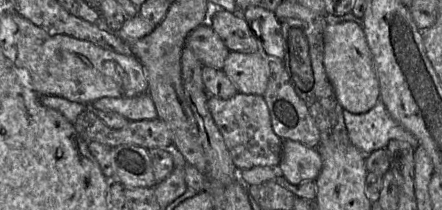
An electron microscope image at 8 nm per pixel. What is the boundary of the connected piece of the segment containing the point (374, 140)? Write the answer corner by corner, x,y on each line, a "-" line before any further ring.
380,98
376,104
365,113
354,114
344,109
343,116
351,144
364,154
370,154
377,149
385,148
392,139
406,141
413,150
419,146
417,138
389,114

